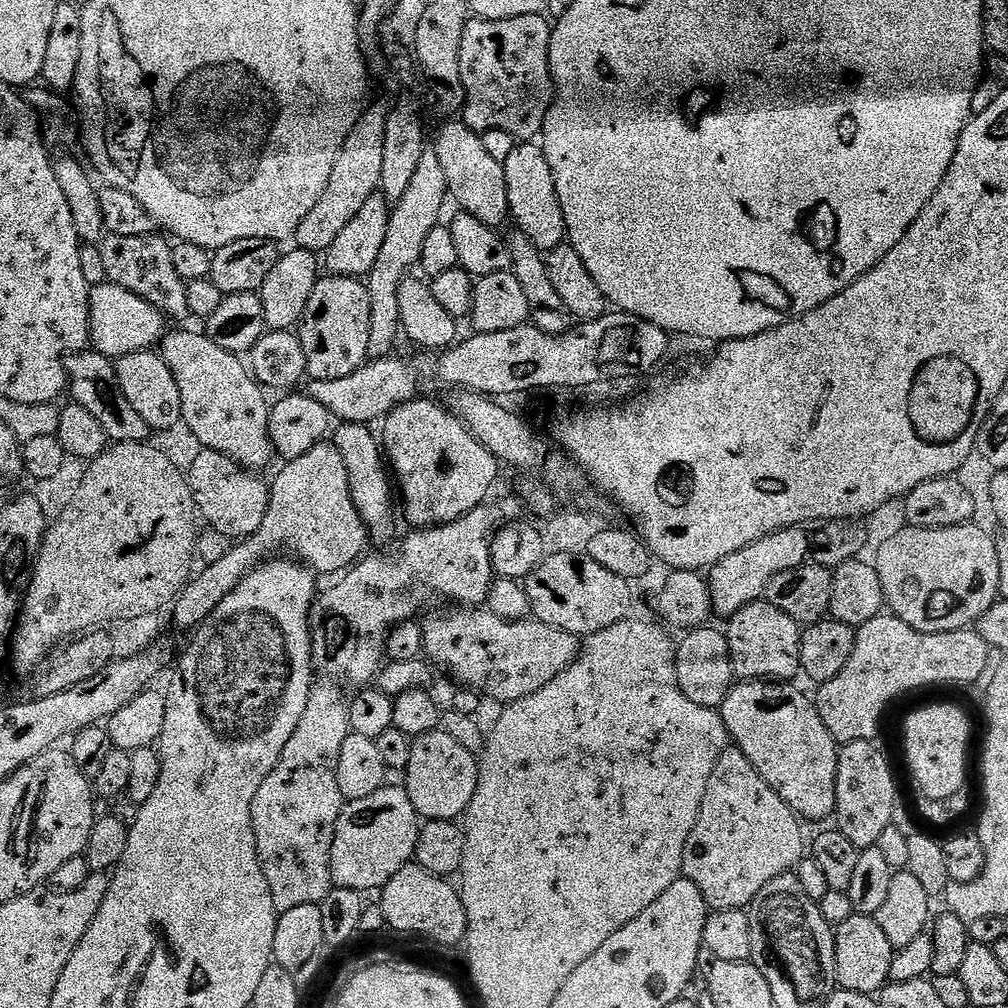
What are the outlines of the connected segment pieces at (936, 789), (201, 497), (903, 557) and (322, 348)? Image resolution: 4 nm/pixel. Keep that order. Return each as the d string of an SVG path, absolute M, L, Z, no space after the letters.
M932 704L929 708L920 708L917 712L912 712L904 720L904 756L908 759L908 768L912 771L912 780L917 784L919 795L926 798L946 798L950 794L956 793L966 787L964 779L968 776L968 716L960 708L955 708L952 704Z
M205 448L200 451L198 458L194 458L194 466L186 469L188 485L192 491L192 500L196 504L197 513L202 517L211 531L226 534L226 538L239 542L253 536L262 526L262 518L268 513L267 483L259 480L259 475L253 474L241 464L235 464L226 454L218 454L214 450Z
M974 522L966 524L958 524L949 528L913 528L904 526L901 532L893 534L889 540L884 540L880 544L880 549L876 552L874 563L878 570L878 578L882 582L882 590L887 607L891 609L895 616L902 622L906 622L914 630L919 632L959 632L968 630L973 627L982 618L982 614L986 614L986 610L990 610L990 606L994 606L1000 596L998 590L998 550L996 549L996 540L993 534L982 530Z
M328 274L325 277L325 280L324 277L317 279L314 294L310 294L310 302L306 302L306 314L298 325L302 350L306 354L307 375L312 380L346 378L346 374L354 374L354 370L363 368L369 359L367 347L370 333L370 294L367 283L363 279L350 276Z

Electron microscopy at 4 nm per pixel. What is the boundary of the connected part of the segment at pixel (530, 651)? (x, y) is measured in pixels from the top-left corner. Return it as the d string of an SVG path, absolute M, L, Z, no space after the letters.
M440 606L432 611L422 620L423 655L437 669L445 668L454 679L461 680L461 685L473 690L483 690L485 693L488 691L494 699L504 700L503 702L521 700L542 690L546 682L554 682L554 678L558 678L558 674L562 674L562 670L569 668L576 660L582 647L581 637L566 630L558 630L554 626L546 626L535 618L503 620L480 606Z

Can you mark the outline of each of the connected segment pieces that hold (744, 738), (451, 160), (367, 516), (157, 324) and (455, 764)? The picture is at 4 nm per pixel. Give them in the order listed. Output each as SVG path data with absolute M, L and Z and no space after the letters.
M745 680L733 683L732 689L720 703L719 714L726 726L731 743L750 758L754 770L790 806L797 816L808 820L824 820L836 811L836 771L838 770L838 745L826 730L826 722L818 714L815 703L792 682Z
M452 118L436 132L434 147L438 159L446 174L448 195L454 201L459 211L478 218L486 226L500 230L503 224L509 223L508 199L506 198L506 174L504 166L493 158L482 146L482 135L468 127L459 119Z
M340 422L335 425L330 436L330 443L342 454L342 462L346 462L346 474L350 478L350 490L354 498L354 506L362 518L362 522L368 527L368 538L373 545L384 546L393 539L396 532L396 520L392 517L392 496L394 500L394 486L390 481L390 468L386 463L386 457L382 451L381 441L372 433L373 429L367 424L358 422Z
M110 283L94 285L88 293L88 301L90 302L90 344L103 356L119 358L126 354L149 351L153 346L159 345L165 335L165 313L122 286Z
M443 730L427 732L426 735L417 736L412 741L410 762L406 769L408 797L410 802L414 802L414 810L424 820L459 821L468 811L470 802L474 798L474 790L478 790L479 773L480 765L477 757L470 750L466 750L461 743L456 742L448 732Z

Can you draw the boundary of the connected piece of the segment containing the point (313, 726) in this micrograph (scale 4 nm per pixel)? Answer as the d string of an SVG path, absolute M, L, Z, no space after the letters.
M320 678L313 683L308 705L306 710L302 710L302 718L298 722L298 730L294 730L290 742L286 742L282 758L278 758L278 766L270 770L252 803L252 825L258 858L277 913L294 910L294 906L320 905L322 898L326 898L334 886L330 874L330 850L334 830L338 826L338 814L346 803L342 790L338 790L338 754L342 754L342 742L346 742L350 731L346 696L340 693L339 687L341 685L332 678Z

